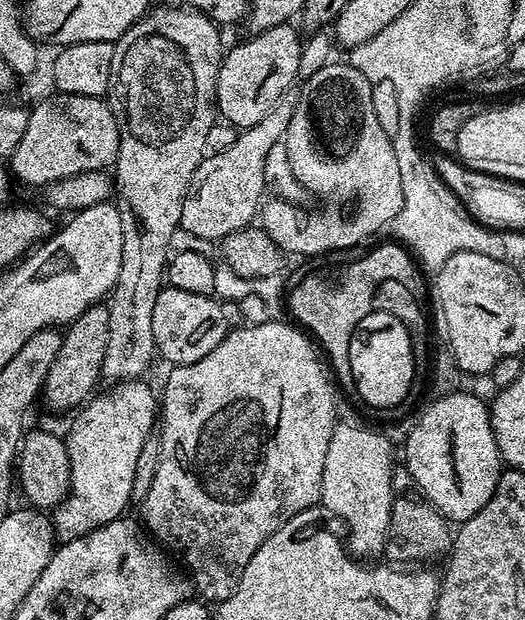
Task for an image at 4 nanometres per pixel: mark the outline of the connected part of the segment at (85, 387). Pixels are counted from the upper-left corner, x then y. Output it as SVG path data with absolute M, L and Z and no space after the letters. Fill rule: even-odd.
M94 305L64 328L59 357L55 357L55 363L51 365L51 369L47 369L43 388L43 400L45 399L51 410L72 412L80 408L98 390L97 383L102 382L103 357L107 357L108 320L108 306Z

